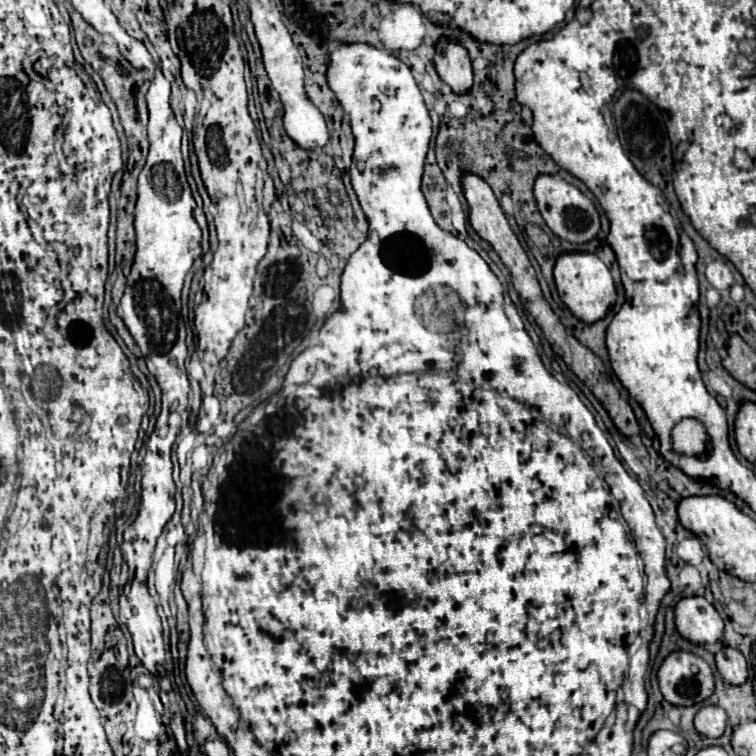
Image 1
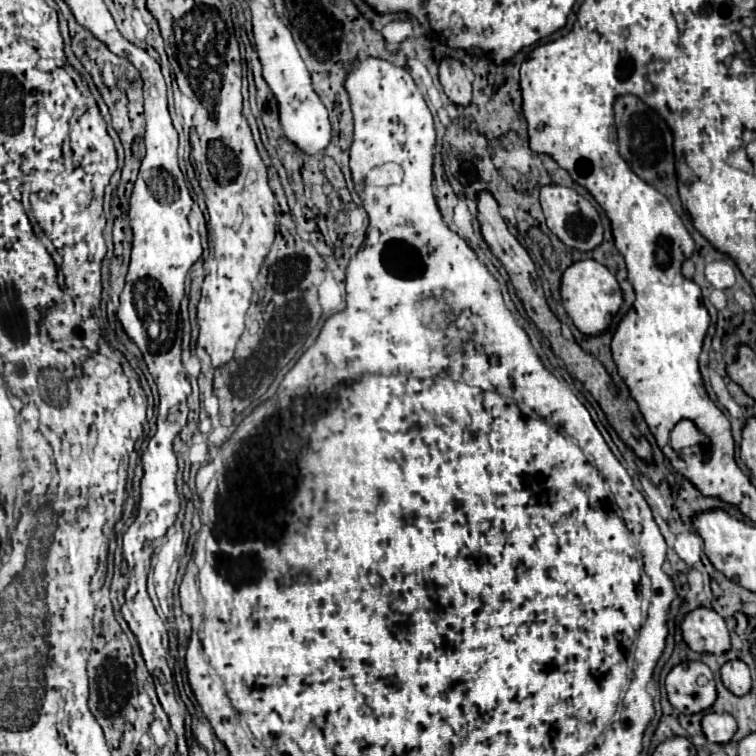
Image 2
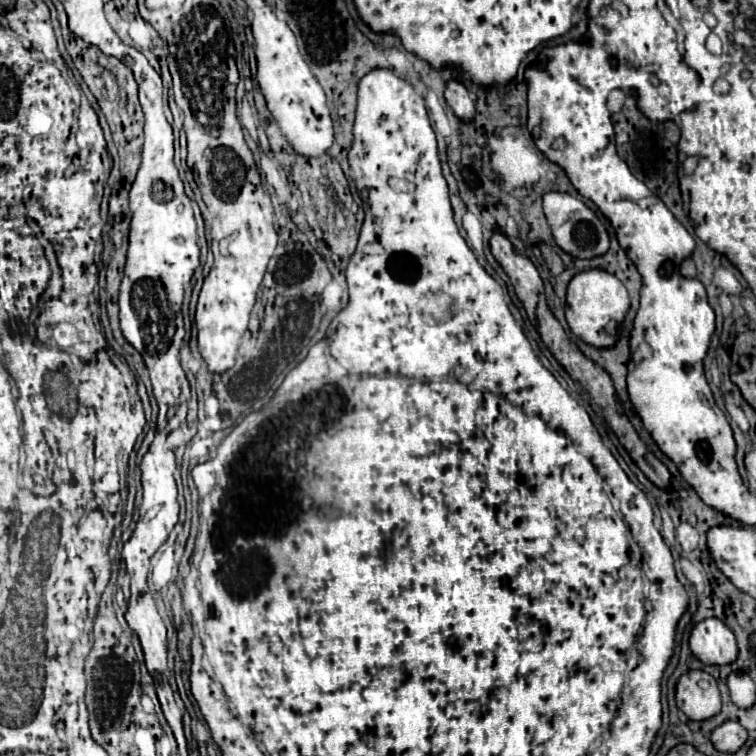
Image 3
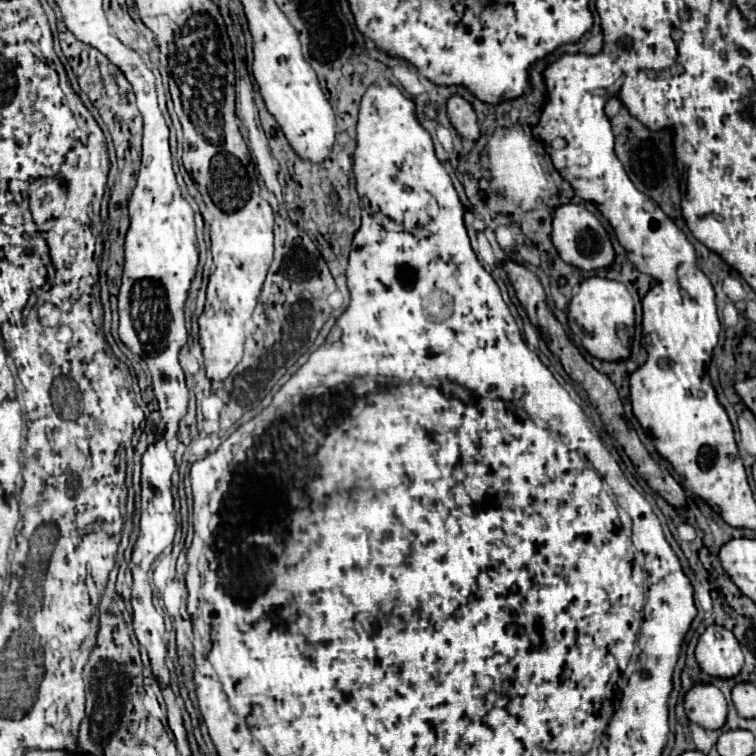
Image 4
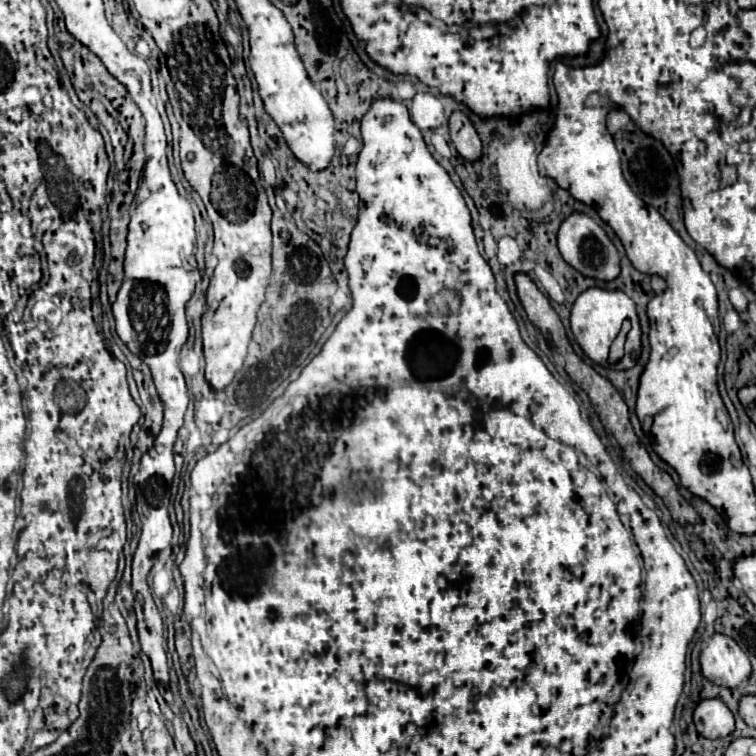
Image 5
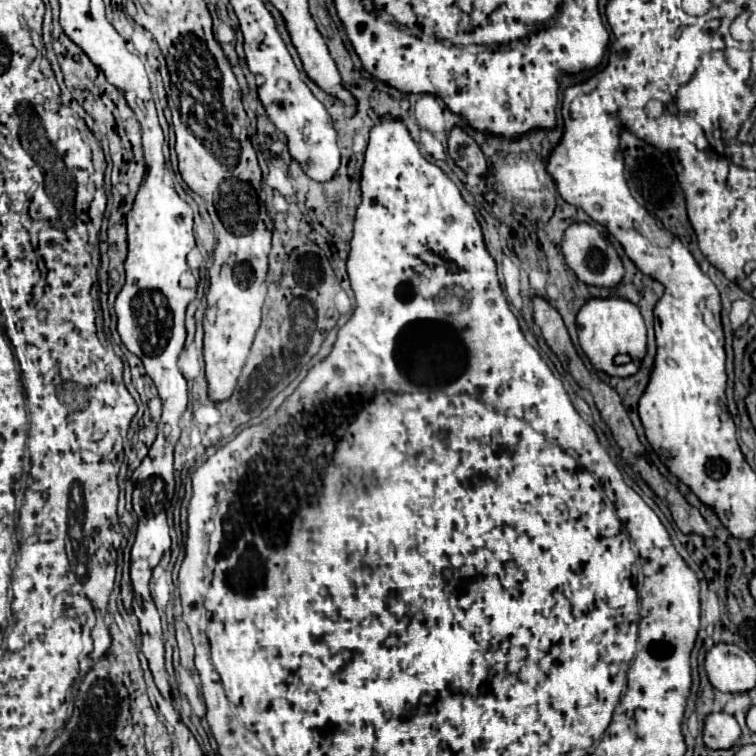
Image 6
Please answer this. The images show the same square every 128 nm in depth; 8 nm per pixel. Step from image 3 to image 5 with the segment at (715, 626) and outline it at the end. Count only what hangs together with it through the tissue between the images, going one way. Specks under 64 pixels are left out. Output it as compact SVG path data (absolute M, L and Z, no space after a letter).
M714 634L710 638L700 654L700 666L702 674L722 688L736 688L752 674L748 656L730 636L724 634Z

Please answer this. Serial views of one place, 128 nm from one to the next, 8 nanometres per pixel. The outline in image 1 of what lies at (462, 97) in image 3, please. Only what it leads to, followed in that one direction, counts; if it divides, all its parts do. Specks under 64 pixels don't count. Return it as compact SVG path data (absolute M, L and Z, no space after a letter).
M442 38L436 44L434 56L436 72L442 82L446 82L452 92L466 94L472 88L472 64L466 48L458 46L458 42Z

